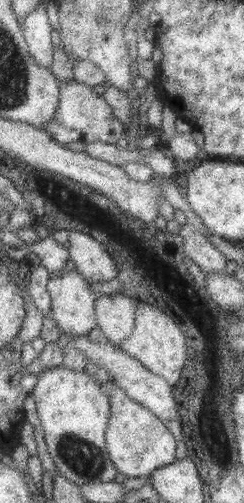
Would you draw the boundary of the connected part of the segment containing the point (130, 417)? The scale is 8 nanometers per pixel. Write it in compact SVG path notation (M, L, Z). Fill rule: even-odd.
M112 380L101 388L108 395L109 401L114 401L114 417L109 419L110 429L106 428L105 442L109 449L109 457L117 467L118 473L134 479L150 478L156 469L177 461L177 441L168 430L165 421L150 413L146 407L142 407L134 399L130 399Z

